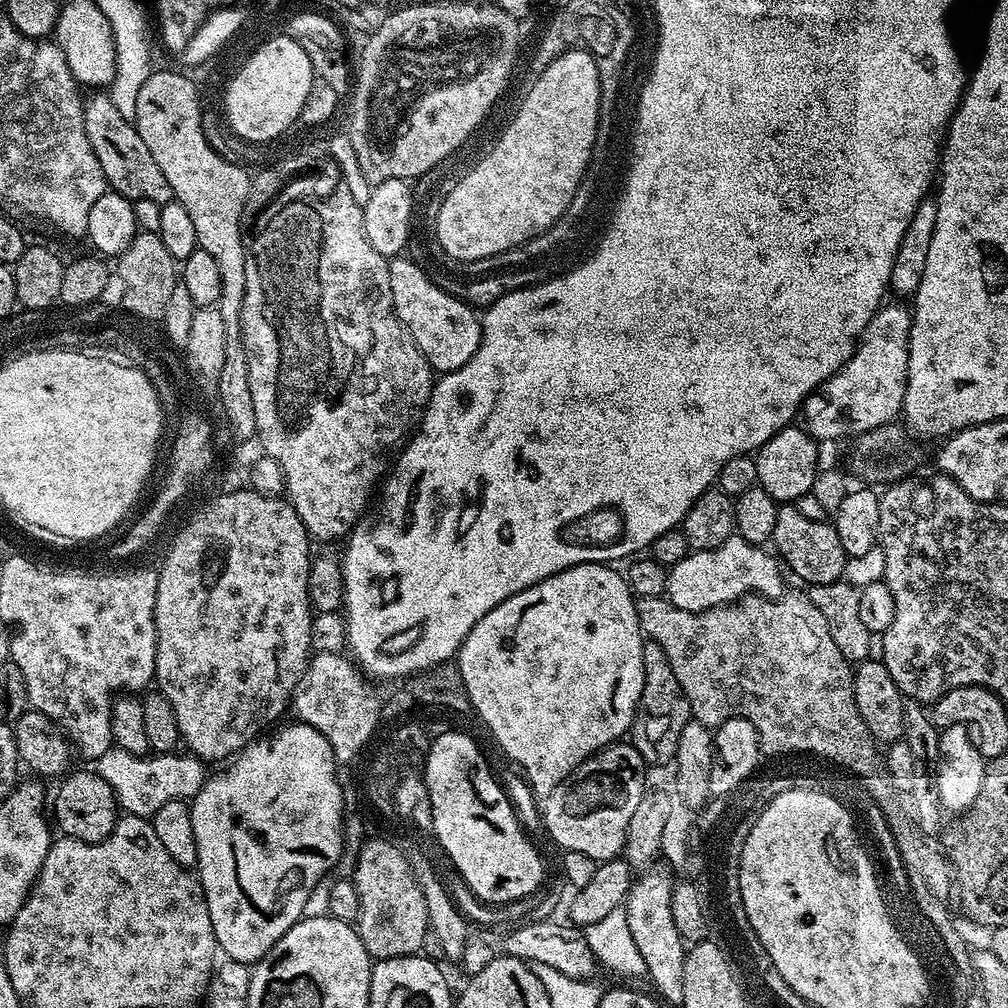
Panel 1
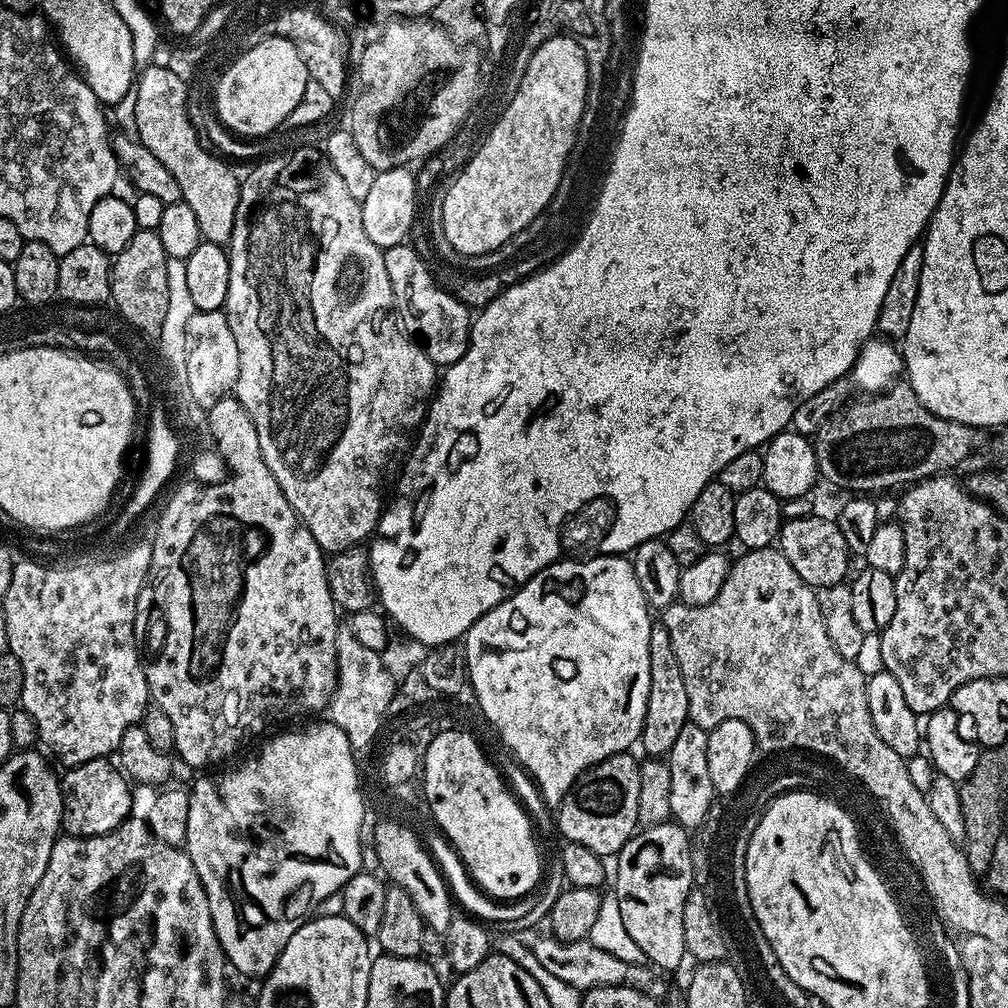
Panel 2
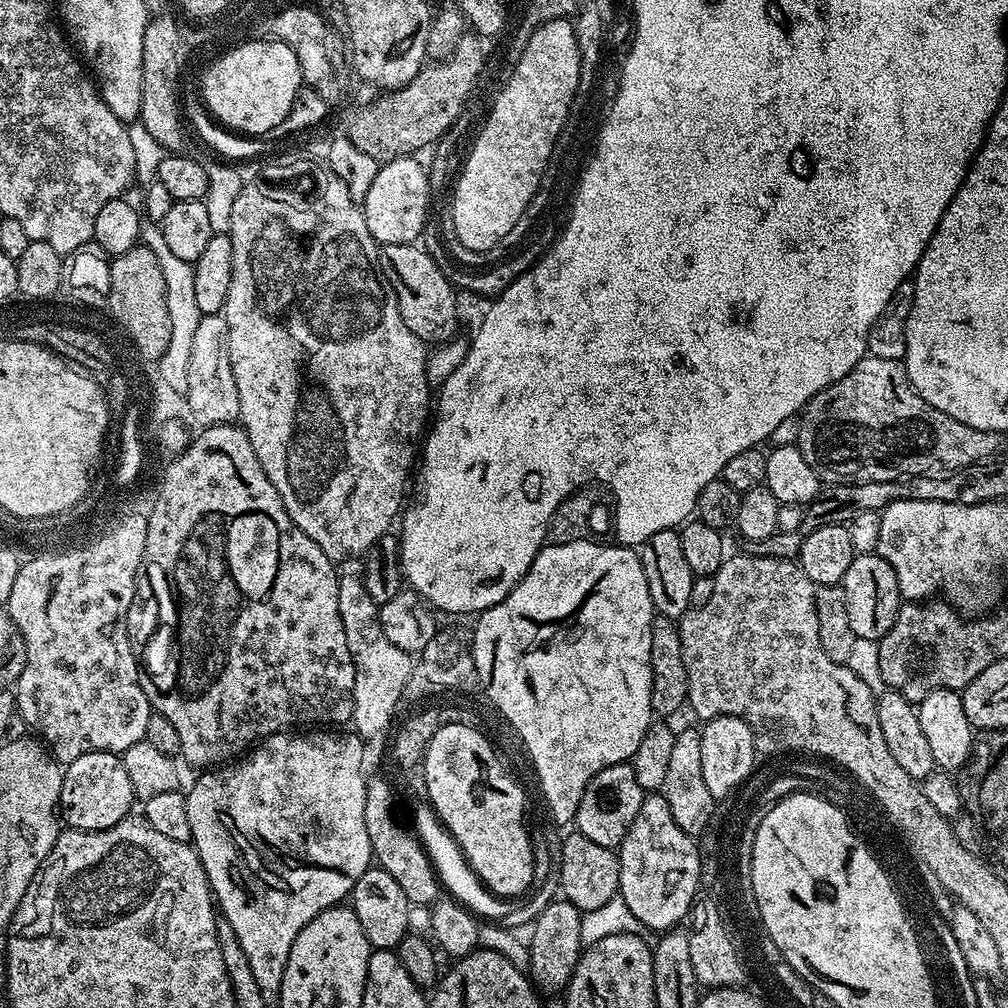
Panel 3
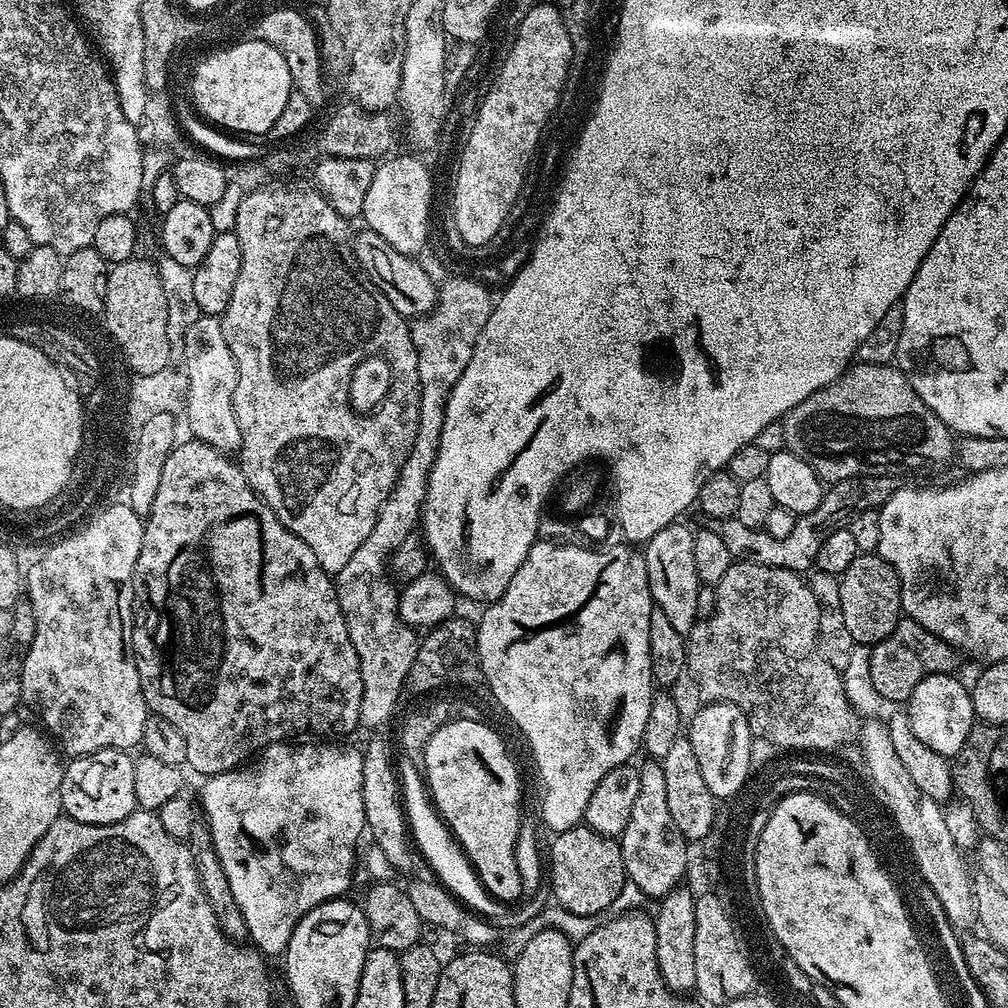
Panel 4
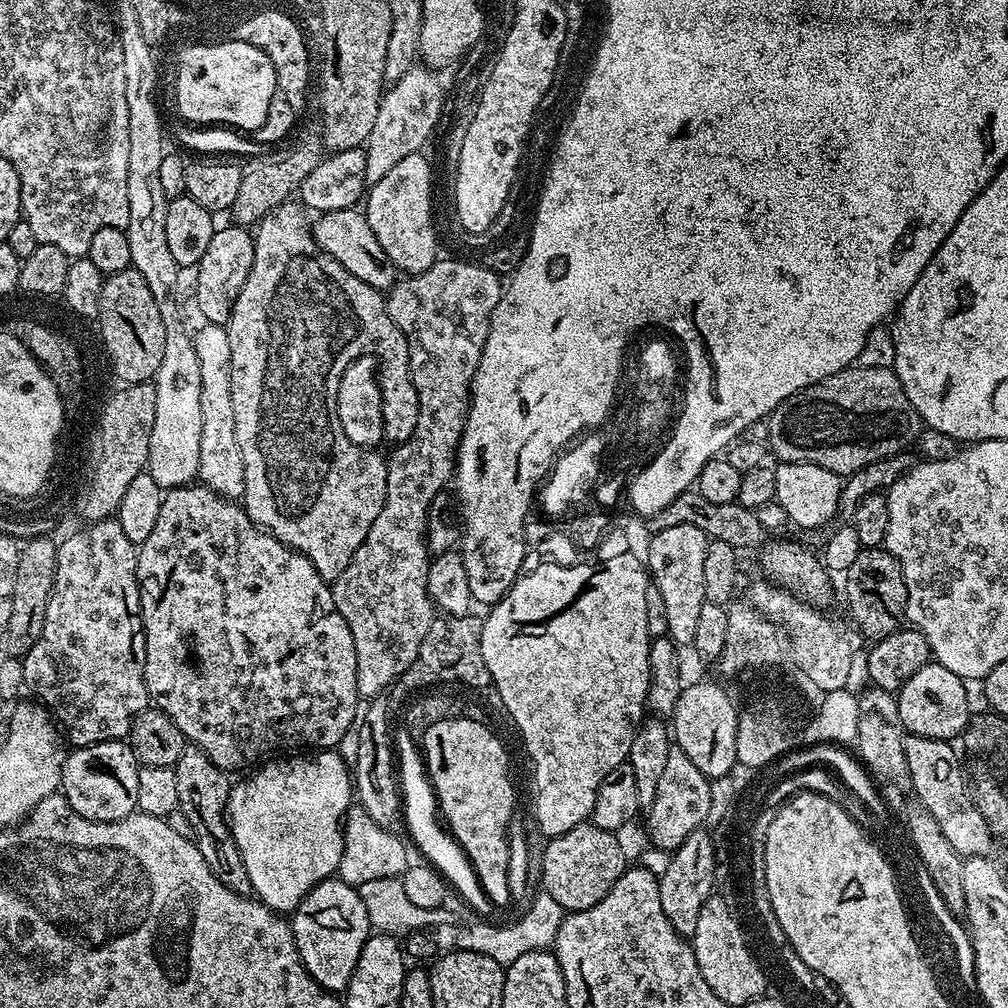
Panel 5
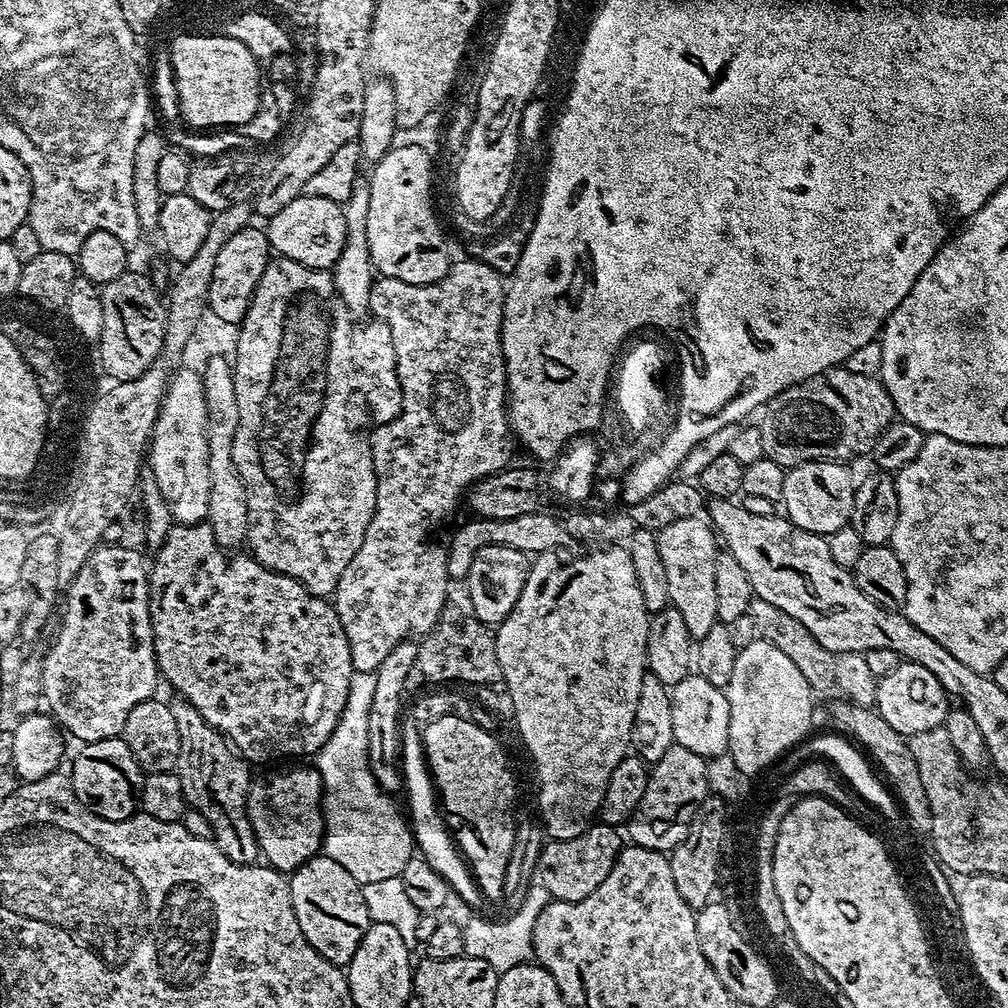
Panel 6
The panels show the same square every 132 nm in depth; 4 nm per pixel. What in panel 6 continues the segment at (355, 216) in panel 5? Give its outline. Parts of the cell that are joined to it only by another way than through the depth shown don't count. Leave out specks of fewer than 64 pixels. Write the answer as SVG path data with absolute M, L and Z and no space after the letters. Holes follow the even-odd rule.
M302 194L283 210L278 210L278 214L267 217L266 231L268 247L277 257L302 262L302 266L331 270L338 262L338 254L342 254L342 246L346 242L346 218L343 207L330 202L330 198Z

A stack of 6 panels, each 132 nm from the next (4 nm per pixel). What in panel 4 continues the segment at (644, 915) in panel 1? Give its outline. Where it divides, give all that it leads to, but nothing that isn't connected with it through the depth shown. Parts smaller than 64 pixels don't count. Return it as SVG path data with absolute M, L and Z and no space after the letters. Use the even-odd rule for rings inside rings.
M645 759L645 764L639 765L638 794L634 806L630 809L630 822L626 822L626 830L618 837L618 843L624 859L624 871L631 887L637 888L645 897L656 896L662 898L668 892L673 892L681 883L680 880L688 872L689 841L684 839L678 826L674 826L674 818L670 818L670 809L666 802L666 777L662 775L659 760Z

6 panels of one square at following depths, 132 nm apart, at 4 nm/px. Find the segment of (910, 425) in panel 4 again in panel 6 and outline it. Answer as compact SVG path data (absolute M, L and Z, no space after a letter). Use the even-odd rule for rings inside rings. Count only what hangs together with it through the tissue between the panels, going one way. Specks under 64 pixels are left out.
M837 366L782 390L768 400L762 415L758 427L764 455L787 470L811 460L852 462L855 456L865 455L880 431L892 424L896 407L879 375L854 374Z

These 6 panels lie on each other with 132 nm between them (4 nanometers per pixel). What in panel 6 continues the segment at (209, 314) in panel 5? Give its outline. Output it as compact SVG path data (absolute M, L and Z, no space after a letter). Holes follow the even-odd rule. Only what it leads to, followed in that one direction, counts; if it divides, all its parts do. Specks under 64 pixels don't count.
M249 226L238 230L234 238L229 238L222 250L218 250L218 259L214 262L214 275L210 277L208 308L225 322L236 325L244 323L244 315L252 301L254 290L262 278L270 259L268 233L263 227Z

